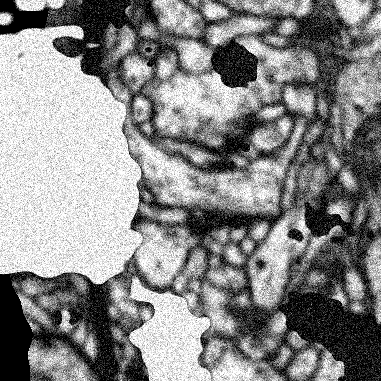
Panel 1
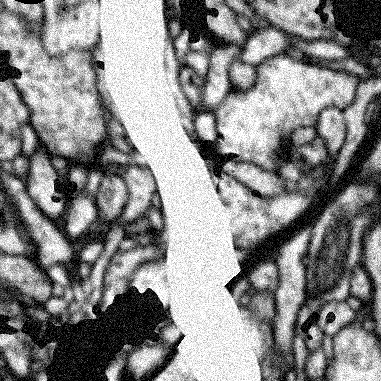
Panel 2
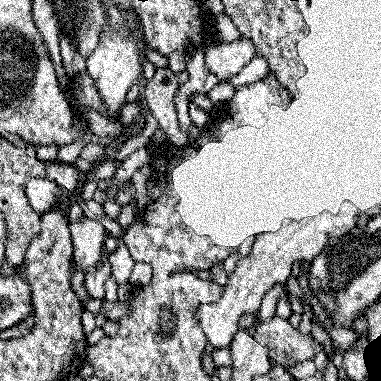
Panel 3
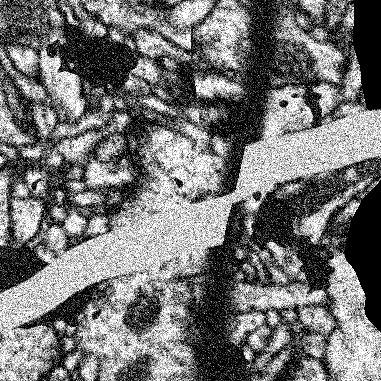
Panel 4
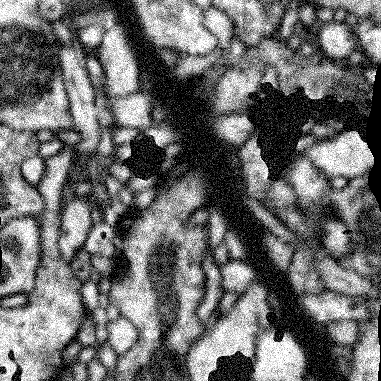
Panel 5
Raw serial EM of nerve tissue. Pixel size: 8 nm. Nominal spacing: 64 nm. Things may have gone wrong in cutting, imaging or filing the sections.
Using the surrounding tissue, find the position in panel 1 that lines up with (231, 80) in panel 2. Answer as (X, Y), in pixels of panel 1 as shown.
(183, 65)

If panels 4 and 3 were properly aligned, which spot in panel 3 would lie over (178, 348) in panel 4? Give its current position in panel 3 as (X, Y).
(189, 368)

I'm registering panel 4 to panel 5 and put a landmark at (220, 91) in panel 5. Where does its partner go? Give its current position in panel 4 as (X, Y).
(236, 51)

